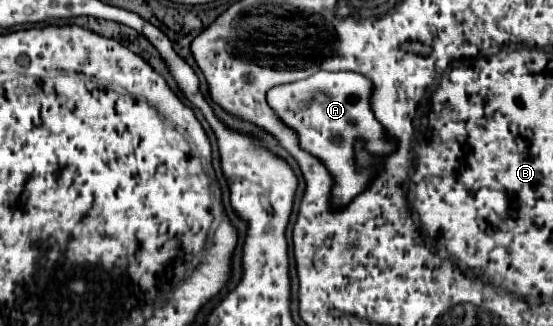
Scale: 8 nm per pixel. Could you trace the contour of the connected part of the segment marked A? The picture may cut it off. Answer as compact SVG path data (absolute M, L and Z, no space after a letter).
M316 72L306 80L280 84L266 92L268 106L280 116L282 124L294 128L300 148L316 156L324 168L328 168L334 182L330 190L330 204L334 208L350 204L350 200L368 188L370 178L376 176L376 168L358 168L354 150L356 140L362 140L368 154L376 158L396 152L396 140L386 136L384 126L372 112L372 92L372 82L356 72Z

